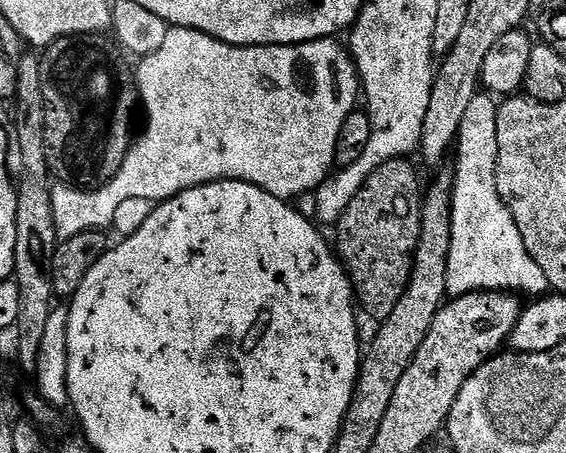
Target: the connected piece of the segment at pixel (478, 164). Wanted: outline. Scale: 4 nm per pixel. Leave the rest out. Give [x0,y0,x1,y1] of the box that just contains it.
[447,93,549,297]

